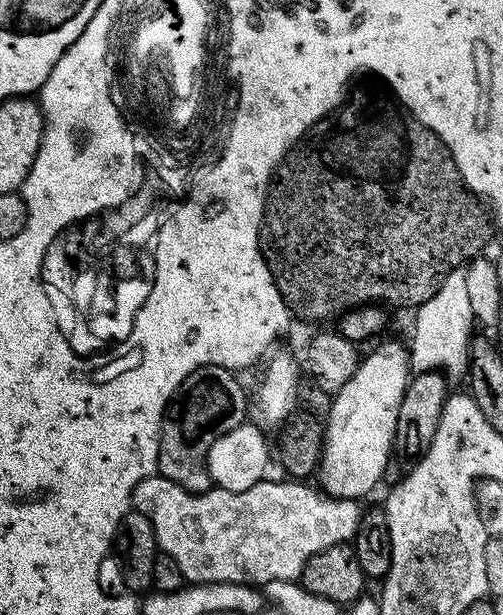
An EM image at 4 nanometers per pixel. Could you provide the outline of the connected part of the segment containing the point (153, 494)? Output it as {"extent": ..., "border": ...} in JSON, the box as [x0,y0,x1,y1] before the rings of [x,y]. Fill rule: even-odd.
{"extent":[130,472,363,584],"border":[[[155,472],[136,484],[130,501],[133,509],[152,520],[159,551],[172,556],[172,560],[180,564],[180,572],[184,572],[187,583],[265,584],[272,580],[292,582],[301,579],[304,564],[309,558],[316,556],[316,552],[324,552],[324,548],[332,548],[341,542],[349,543],[353,539],[362,519],[363,507],[352,498],[331,498],[321,489],[313,490],[310,484],[302,480],[270,481],[252,484],[252,488],[244,488],[244,492],[211,488],[204,494],[193,494]]]}

